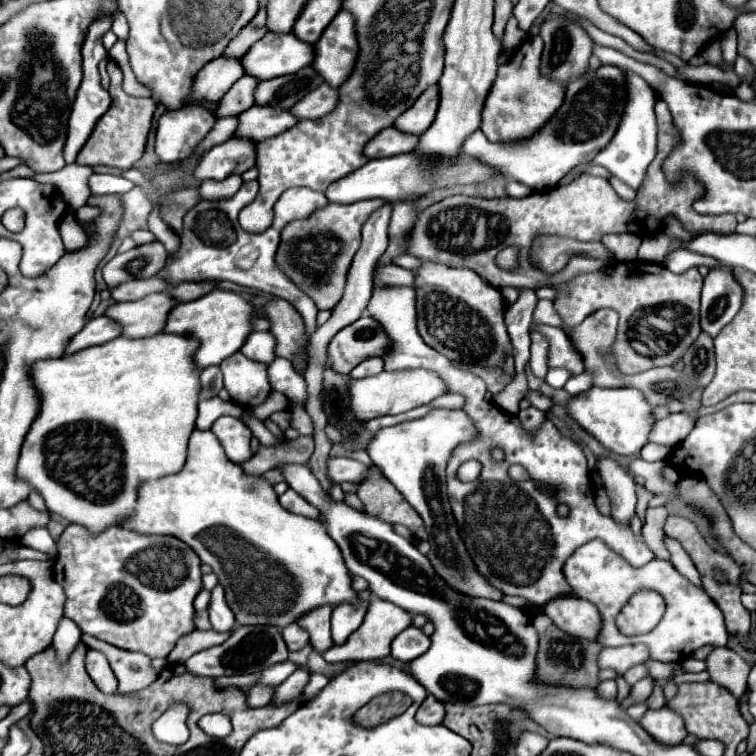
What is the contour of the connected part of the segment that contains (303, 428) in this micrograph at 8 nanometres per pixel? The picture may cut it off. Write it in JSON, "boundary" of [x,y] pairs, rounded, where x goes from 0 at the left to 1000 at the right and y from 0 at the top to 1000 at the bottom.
{"boundary":[[[390,538],[385,541],[385,565],[393,567],[398,575],[414,575],[414,557],[409,557],[409,549],[403,546],[401,538]]]}

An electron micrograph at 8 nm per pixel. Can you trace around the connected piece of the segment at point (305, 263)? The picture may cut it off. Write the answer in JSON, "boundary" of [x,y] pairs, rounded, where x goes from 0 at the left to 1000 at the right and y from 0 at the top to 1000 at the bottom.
{"boundary":[[[485,263],[464,271],[435,269],[409,290],[388,292],[374,303],[366,348],[380,361],[380,366],[417,398],[422,409],[440,409],[451,396],[464,343],[478,324],[478,300],[507,269],[512,266]]]}

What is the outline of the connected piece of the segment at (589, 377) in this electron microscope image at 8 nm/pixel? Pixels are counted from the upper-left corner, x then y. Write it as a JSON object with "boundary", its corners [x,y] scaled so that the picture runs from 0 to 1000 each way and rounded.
{"boundary":[[[771,491],[769,496],[761,496],[758,501],[750,504],[747,515],[761,525],[761,522],[769,522],[769,520],[776,520],[779,515],[784,512],[784,493],[782,491]]]}

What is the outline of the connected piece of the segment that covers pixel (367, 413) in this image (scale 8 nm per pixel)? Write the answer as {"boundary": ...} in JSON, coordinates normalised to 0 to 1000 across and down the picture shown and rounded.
{"boundary":[[[565,488],[507,491],[501,496],[483,499],[462,509],[462,544],[478,557],[488,557],[504,549],[525,549],[525,546],[544,544],[549,538],[570,533],[575,525],[583,525],[589,520],[594,520],[591,509],[573,491],[565,491]]]}

